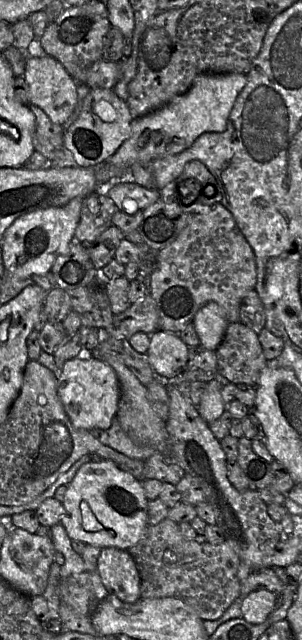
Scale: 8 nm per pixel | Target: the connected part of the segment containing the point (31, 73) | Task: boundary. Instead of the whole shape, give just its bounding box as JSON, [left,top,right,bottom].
[24,56,77,125]

